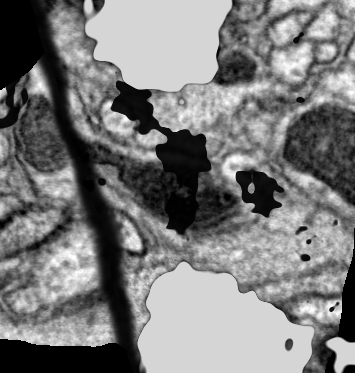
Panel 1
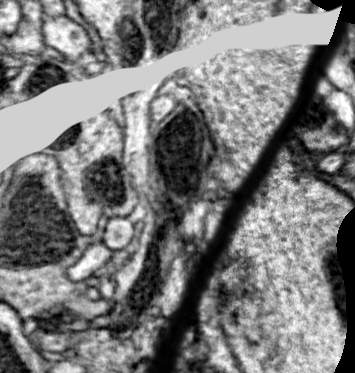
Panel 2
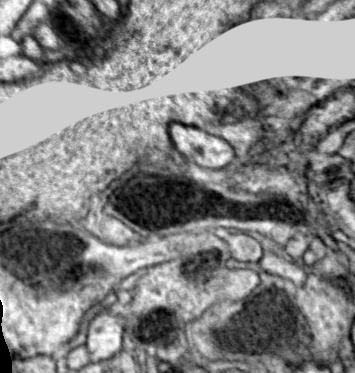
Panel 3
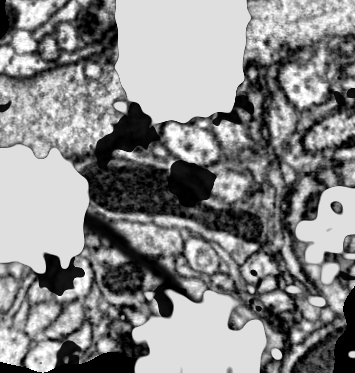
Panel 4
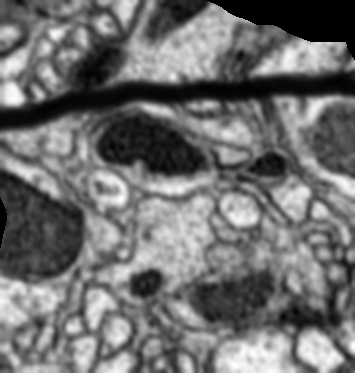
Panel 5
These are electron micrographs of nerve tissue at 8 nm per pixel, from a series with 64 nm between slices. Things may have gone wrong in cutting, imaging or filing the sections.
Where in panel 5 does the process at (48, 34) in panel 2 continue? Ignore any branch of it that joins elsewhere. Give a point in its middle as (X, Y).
(97, 302)

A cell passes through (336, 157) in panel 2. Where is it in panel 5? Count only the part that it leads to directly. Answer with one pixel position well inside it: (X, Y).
(102, 24)

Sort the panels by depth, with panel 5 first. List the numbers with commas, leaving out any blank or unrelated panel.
5, 1, 4, 3, 2

